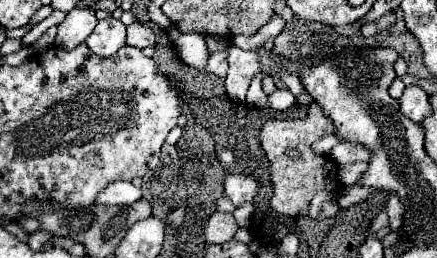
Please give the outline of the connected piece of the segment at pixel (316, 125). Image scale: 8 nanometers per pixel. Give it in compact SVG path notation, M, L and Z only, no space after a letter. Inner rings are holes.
M310 104L309 112L303 119L279 119L267 120L259 130L261 146L267 154L267 160L271 164L271 182L273 182L273 194L271 194L271 208L285 216L307 216L309 198L317 190L335 190L339 188L339 182L335 178L335 162L327 160L323 156L317 156L311 152L309 144L317 138L323 138L327 134L333 134L335 126L333 122L319 110L319 104ZM295 150L299 156L293 158L289 152Z

